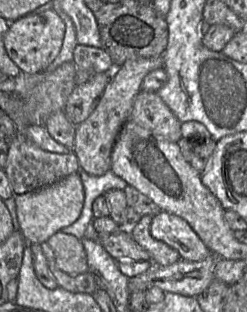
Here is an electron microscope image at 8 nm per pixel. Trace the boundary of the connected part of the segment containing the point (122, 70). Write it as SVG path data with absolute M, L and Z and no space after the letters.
M163 55L130 60L114 69L97 106L75 128L72 151L78 158L81 170L92 176L100 176L110 169L112 147L122 126L128 120L135 97L142 90L144 77L149 72L162 67L164 67Z

